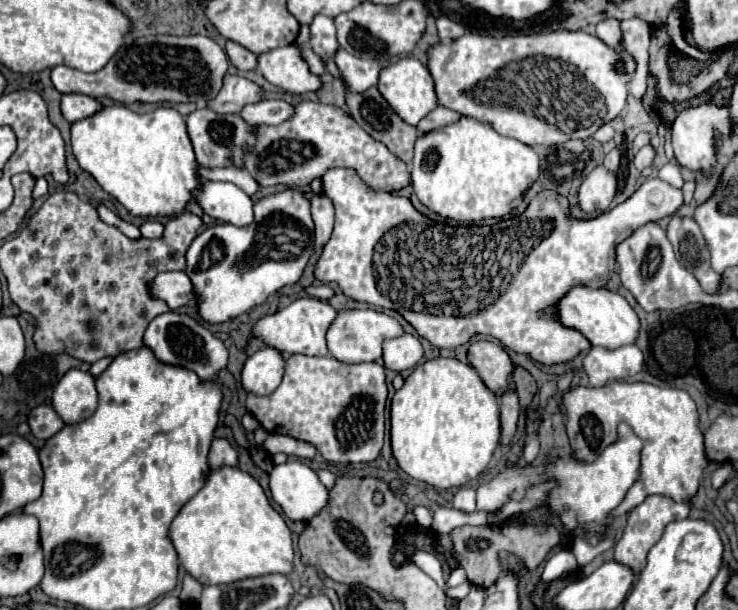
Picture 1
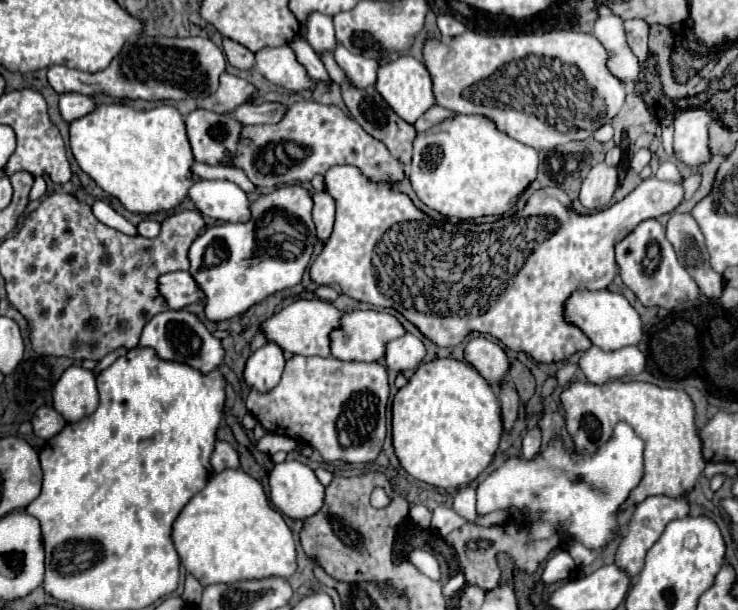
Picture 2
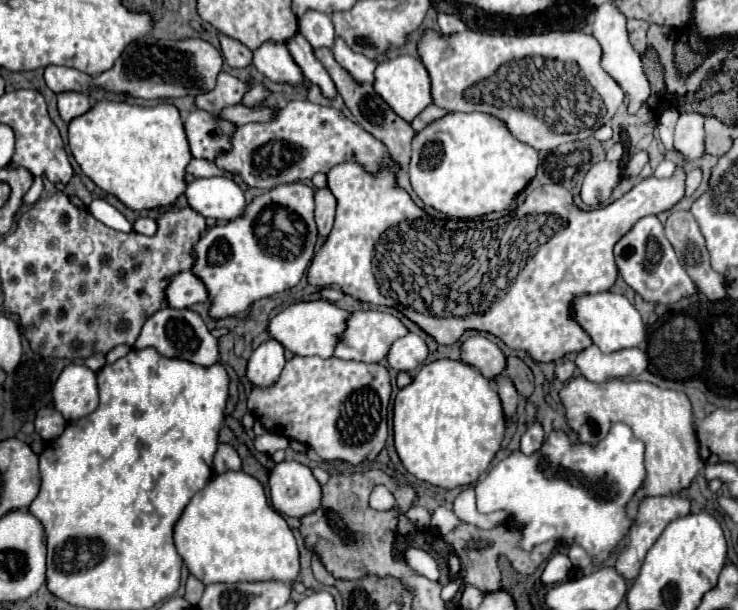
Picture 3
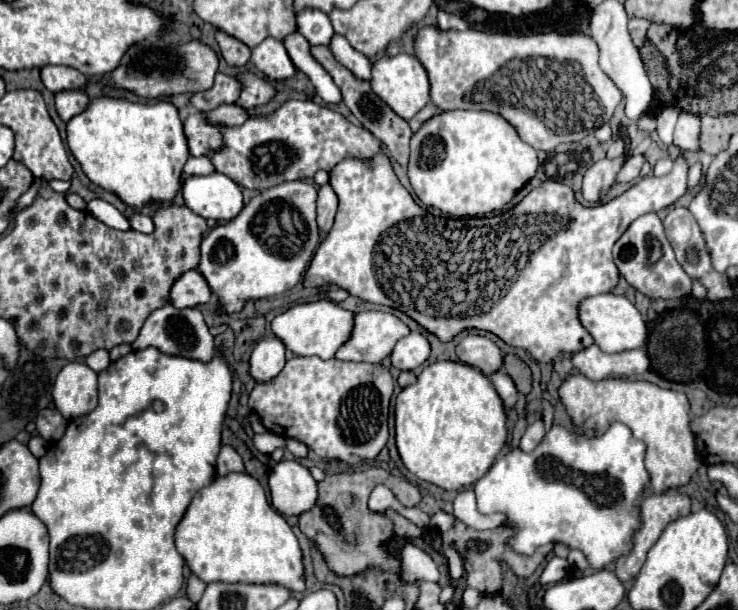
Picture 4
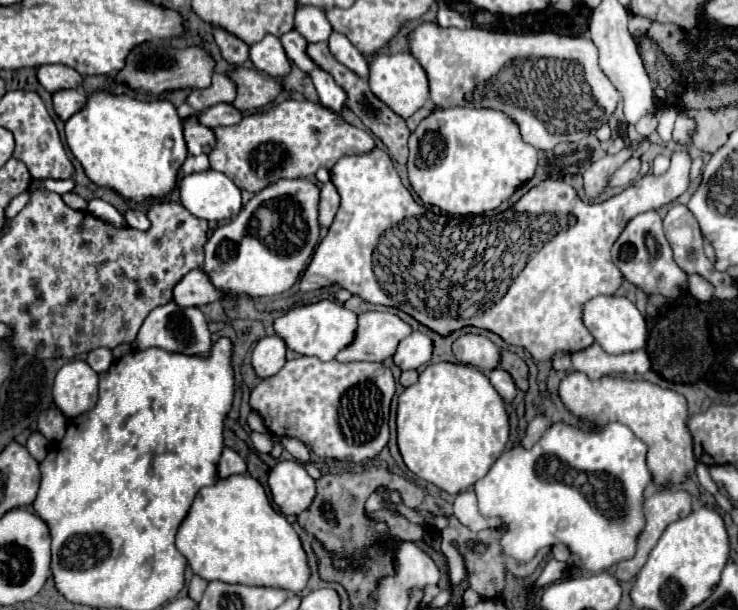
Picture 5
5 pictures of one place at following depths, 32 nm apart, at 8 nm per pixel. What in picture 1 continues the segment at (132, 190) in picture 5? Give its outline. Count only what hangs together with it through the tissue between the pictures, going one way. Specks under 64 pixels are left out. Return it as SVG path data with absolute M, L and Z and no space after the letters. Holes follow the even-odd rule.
M104 106L96 114L72 124L72 152L80 168L92 174L102 190L114 196L134 216L154 218L180 214L184 212L186 202L192 200L190 190L200 186L200 178L196 174L198 162L186 132L186 122L174 108L160 106L148 114L136 114L126 106Z

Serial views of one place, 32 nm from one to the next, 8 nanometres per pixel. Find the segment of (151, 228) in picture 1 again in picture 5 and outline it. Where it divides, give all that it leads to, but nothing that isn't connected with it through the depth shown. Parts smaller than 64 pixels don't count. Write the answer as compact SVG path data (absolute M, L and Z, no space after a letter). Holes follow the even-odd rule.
M126 210L126 212L124 212L124 220L126 220L128 226L138 228L138 230L148 230L148 228L150 228L148 218L146 218L140 210Z

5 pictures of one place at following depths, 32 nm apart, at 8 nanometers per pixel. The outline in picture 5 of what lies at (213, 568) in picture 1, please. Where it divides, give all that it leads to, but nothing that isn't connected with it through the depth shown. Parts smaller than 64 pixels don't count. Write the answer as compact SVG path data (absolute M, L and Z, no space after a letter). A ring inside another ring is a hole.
M250 474L220 478L214 486L202 488L176 534L176 548L186 556L192 572L206 580L284 588L300 594L310 578L300 536L284 514L272 508L266 490Z

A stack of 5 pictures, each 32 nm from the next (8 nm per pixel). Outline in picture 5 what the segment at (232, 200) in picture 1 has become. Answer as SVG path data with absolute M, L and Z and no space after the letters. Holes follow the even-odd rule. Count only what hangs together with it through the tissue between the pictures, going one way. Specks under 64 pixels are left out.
M192 172L178 182L182 206L202 220L226 220L240 212L240 188L222 172Z

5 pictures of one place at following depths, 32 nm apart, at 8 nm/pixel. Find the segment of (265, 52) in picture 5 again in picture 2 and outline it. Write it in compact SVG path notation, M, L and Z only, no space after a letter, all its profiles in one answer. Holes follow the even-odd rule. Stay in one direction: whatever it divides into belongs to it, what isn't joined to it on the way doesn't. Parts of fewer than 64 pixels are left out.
M268 46L256 52L256 68L272 84L284 86L288 90L310 90L314 82L306 74L304 66L296 60L290 46Z

